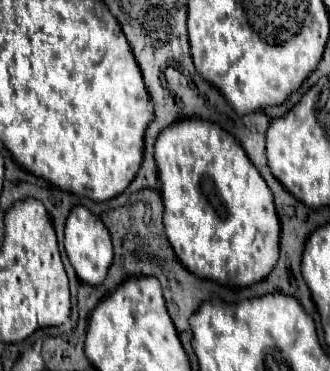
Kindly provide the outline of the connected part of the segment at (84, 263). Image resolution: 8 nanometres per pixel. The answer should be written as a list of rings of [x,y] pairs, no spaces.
[[[75,206],[67,218],[65,224],[65,254],[71,260],[77,276],[81,282],[91,284],[91,286],[99,286],[105,276],[107,270],[111,266],[113,260],[113,246],[111,246],[111,236],[107,232],[107,228],[101,224],[101,220],[91,214],[85,206]]]

